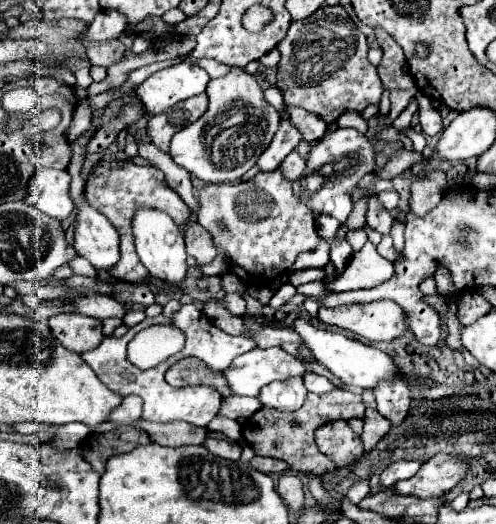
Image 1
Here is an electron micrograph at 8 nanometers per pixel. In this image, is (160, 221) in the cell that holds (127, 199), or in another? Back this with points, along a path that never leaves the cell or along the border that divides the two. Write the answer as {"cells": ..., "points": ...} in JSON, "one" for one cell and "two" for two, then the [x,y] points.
{"cells":"two","points":[[150,275],[136,252],[132,226],[136,211],[142,208],[162,210],[162,212],[166,212],[174,220],[178,228],[183,229]]}

